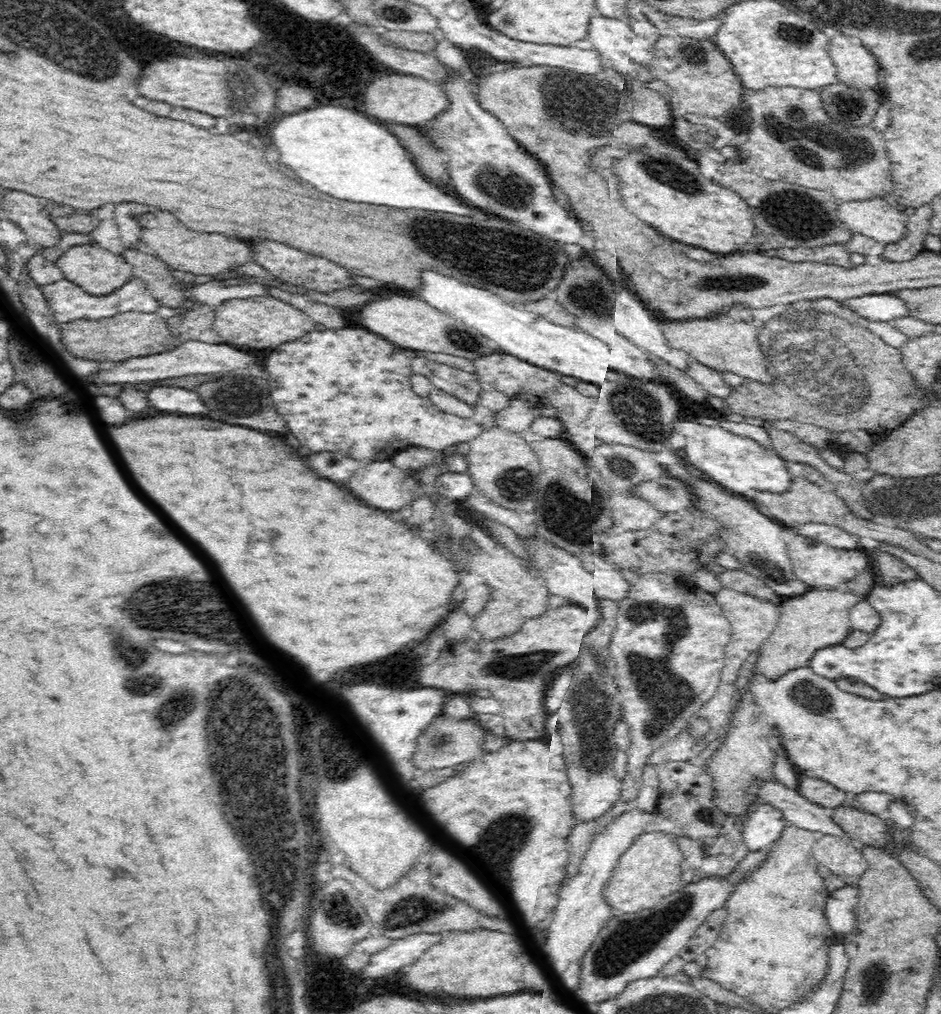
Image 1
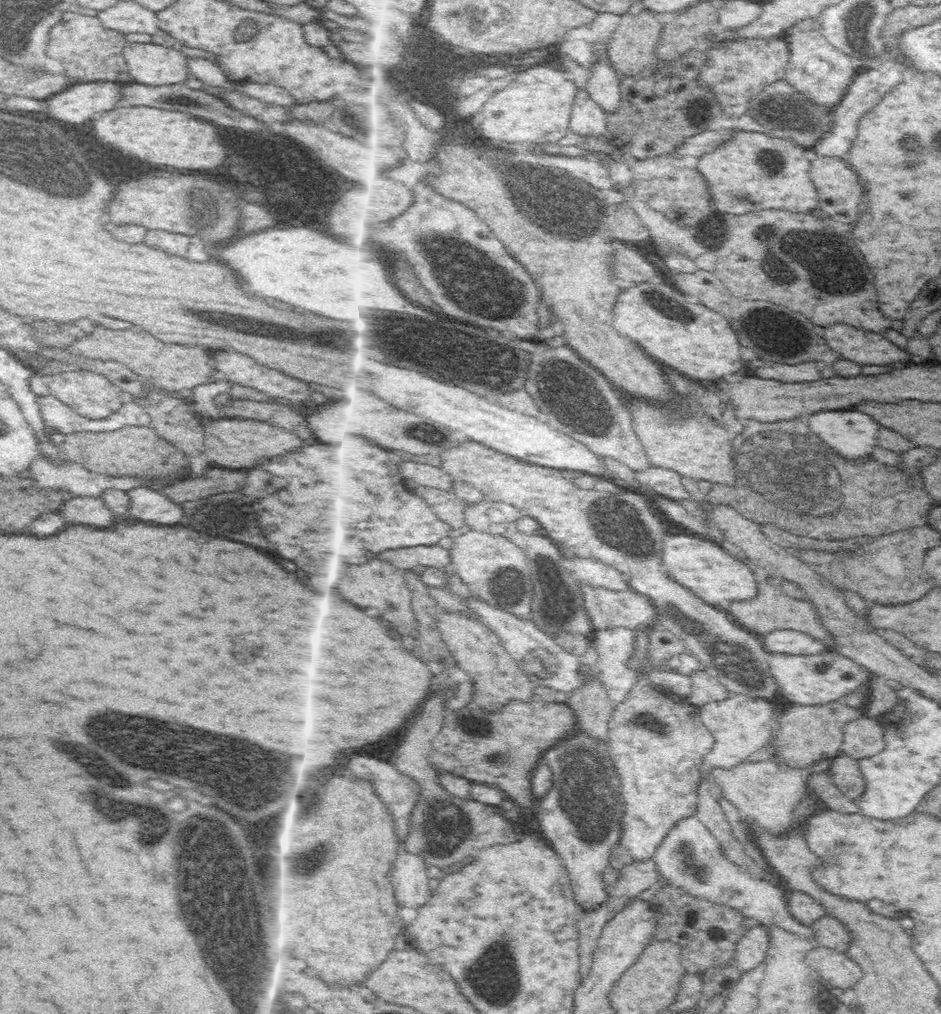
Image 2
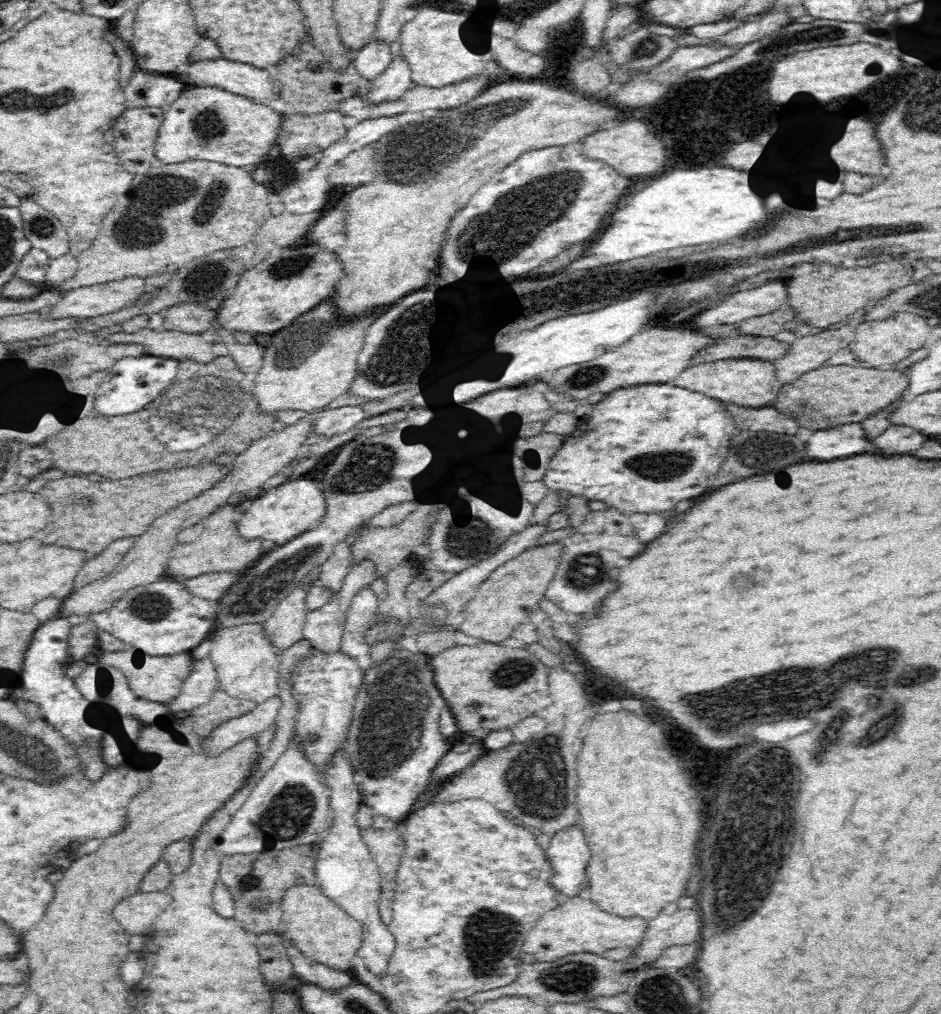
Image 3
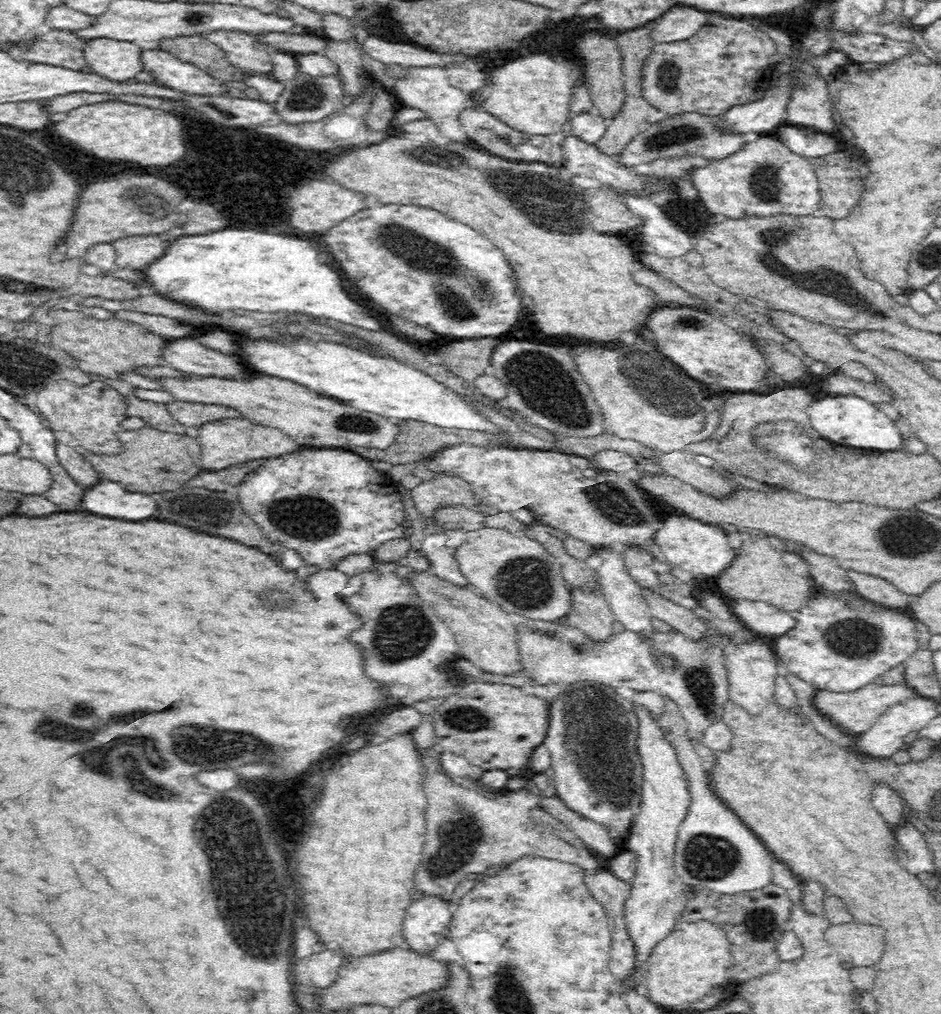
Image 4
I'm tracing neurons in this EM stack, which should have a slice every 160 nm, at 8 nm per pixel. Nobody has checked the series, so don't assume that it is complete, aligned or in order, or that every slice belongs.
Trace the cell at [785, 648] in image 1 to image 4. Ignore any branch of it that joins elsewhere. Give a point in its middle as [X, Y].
[858, 712]

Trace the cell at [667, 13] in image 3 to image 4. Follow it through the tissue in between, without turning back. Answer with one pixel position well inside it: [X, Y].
[241, 50]

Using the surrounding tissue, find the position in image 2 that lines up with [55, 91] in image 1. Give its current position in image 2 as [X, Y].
[41, 210]

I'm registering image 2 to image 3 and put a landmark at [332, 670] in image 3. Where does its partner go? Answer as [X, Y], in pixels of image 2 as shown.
[641, 725]

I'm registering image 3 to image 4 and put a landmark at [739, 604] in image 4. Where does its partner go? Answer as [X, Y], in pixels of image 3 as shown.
[257, 568]

